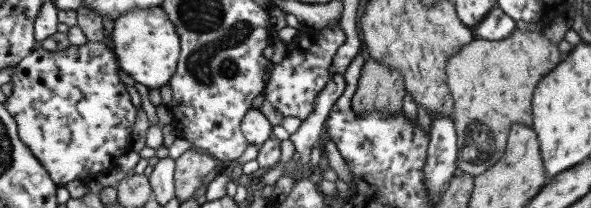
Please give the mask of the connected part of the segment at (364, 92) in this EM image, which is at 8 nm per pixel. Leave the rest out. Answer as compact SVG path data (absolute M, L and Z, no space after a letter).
M374 58L362 64L351 106L354 114L376 110L381 116L393 116L401 110L405 94L401 73L382 65Z

